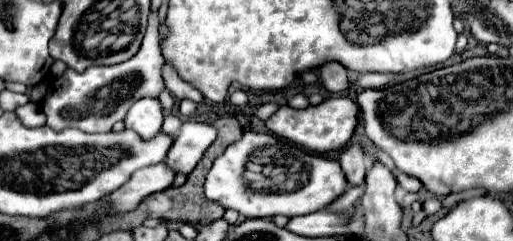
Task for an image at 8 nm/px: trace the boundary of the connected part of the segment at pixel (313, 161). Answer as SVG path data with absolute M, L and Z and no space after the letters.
M245 131L243 137L235 143L231 143L221 157L215 159L211 171L205 179L205 197L219 203L223 209L235 209L237 213L245 215L247 219L255 217L273 217L273 215L287 215L297 217L305 213L313 213L317 209L325 209L331 205L345 189L349 187L343 169L339 161L323 157L323 155L311 155L301 147L295 147L295 143L283 141L271 133L253 133Z

